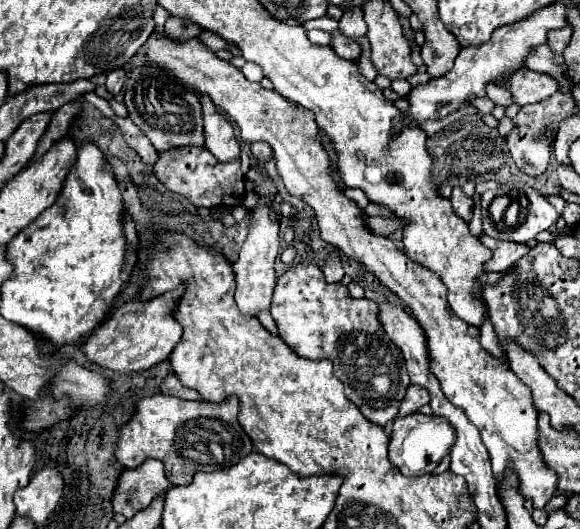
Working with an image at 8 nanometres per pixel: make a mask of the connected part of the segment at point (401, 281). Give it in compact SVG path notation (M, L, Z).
M151 33L145 41L145 59L147 63L173 73L189 91L207 95L217 109L227 111L227 115L241 129L245 143L265 141L271 145L285 189L289 195L299 197L313 207L321 239L363 263L365 269L381 281L381 285L389 287L413 309L427 335L431 369L439 379L447 399L455 407L463 409L469 421L479 429L481 439L489 451L497 483L503 481L511 463L519 477L519 493L525 499L531 499L535 507L545 507L557 491L557 473L545 465L539 453L537 409L533 405L533 397L529 397L529 389L525 389L525 385L513 377L513 371L507 365L499 363L481 347L479 329L461 321L449 309L447 289L441 285L441 279L411 261L393 245L391 239L375 235L367 227L367 213L355 201L347 199L333 179L331 161L321 145L313 113L301 109L301 105L293 105L293 101L287 101L273 89L269 91L259 83L247 81L237 67L219 59L209 47L201 43L199 37L177 41L169 39L167 35Z

